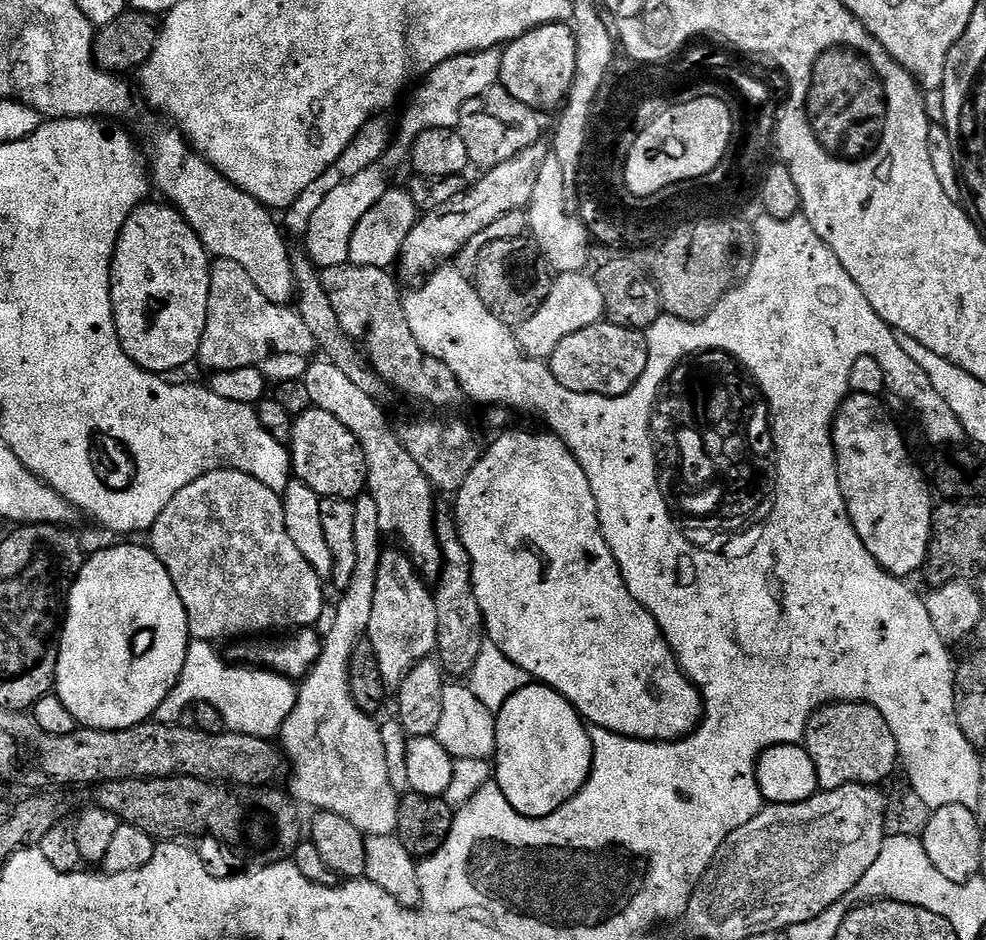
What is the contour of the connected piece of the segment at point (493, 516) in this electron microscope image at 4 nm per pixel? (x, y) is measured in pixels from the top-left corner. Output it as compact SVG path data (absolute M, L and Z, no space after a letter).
M501 431L497 435L500 437L489 448L487 445L483 449L479 462L474 466L474 470L470 470L470 478L462 482L460 491L454 496L456 528L460 531L462 542L470 554L474 598L478 598L478 606L482 610L487 639L496 644L502 650L502 654L506 654L506 658L510 658L510 662L518 665L533 681L561 692L589 725L602 728L605 733L614 736L626 736L629 740L667 742L685 739L695 732L701 722L704 699L700 697L700 689L695 688L681 670L680 663L670 650L658 622L654 622L652 615L636 601L634 594L630 594L618 562L614 562L614 554L610 554L610 546L606 546L606 538L602 538L594 490L590 490L590 478L586 478L586 470L578 466L578 458L574 458L574 454L570 454L568 447L551 431L512 431Z

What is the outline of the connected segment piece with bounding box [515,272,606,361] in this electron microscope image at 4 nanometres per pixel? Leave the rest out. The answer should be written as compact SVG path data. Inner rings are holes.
M561 272L553 279L546 302L538 306L538 314L534 314L534 318L526 318L526 322L515 329L516 340L524 355L547 361L554 350L558 350L558 342L562 342L562 338L570 338L570 334L578 334L578 330L586 330L586 326L601 323L605 316L602 290L595 279L584 272Z

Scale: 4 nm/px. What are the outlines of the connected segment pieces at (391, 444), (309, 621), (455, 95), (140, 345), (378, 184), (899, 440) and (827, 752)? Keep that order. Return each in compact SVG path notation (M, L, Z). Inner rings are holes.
M323 358L316 359L309 363L304 376L310 402L312 407L326 410L326 414L334 414L334 418L338 418L338 422L342 422L342 426L346 426L346 430L358 438L368 467L366 492L378 505L381 533L393 532L400 539L399 547L425 581L439 581L444 559L436 537L437 493L426 474L422 474L418 462L414 462L414 458L410 458L402 446L394 428L392 432L387 416L380 409L383 408L381 401L365 394L343 370L338 370L338 366Z
M219 468L217 472L207 472L202 478L190 482L186 490L178 490L174 498L170 498L170 506L158 514L158 522L150 530L150 547L155 556L160 559L162 566L170 574L174 582L174 590L178 598L182 598L182 606L186 610L188 619L188 635L192 640L216 640L235 641L237 638L256 638L259 632L276 632L279 628L284 630L299 630L302 628L312 628L320 620L320 615L324 612L324 588L322 579L314 572L314 568L306 562L301 551L295 546L290 538L289 531L286 530L285 515L283 514L283 502L281 493L270 490L270 486L262 486L258 478L250 478L250 474L245 472L235 472L232 468Z
M501 49L458 55L442 62L442 65L428 73L421 81L422 86L415 92L400 120L392 145L382 161L383 167L396 168L409 159L412 144L430 129L457 129L460 124L462 106L478 94L495 87L501 74Z
M145 202L139 204L134 210L134 214L130 214L130 218L126 218L126 226L122 226L122 234L116 243L116 253L112 259L112 309L114 310L114 322L118 330L118 338L122 342L122 350L126 355L138 365L148 372L157 374L172 374L175 368L184 368L188 363L195 361L200 354L200 343L202 342L202 334L206 330L206 314L208 313L208 303L210 302L210 253L204 247L204 243L200 240L200 235L188 225L187 220L181 212L177 212L175 208L164 204L152 204L153 202Z
M375 164L370 166L370 170L362 170L362 174L347 180L342 186L334 186L334 190L326 194L326 202L322 202L322 206L318 206L318 210L314 213L314 218L310 218L306 254L317 268L321 270L337 268L349 263L350 238L358 222L362 222L362 218L366 218L366 214L370 214L373 206L390 191L388 176L382 169L380 164Z
M853 392L835 409L832 448L836 452L838 482L862 546L892 576L909 578L923 569L932 537L934 492L912 461L904 436L896 429L880 396Z
M826 704L819 708L808 720L803 747L808 749L818 774L818 782L823 791L838 790L847 784L883 785L883 780L898 768L900 755L898 742L894 742L894 733L886 726L886 718L869 704Z

